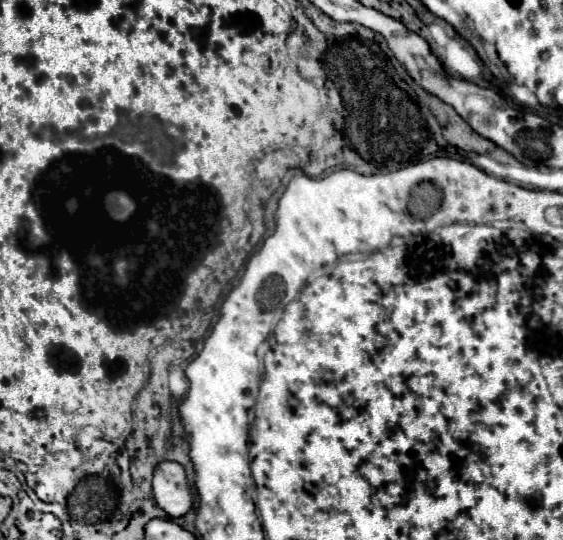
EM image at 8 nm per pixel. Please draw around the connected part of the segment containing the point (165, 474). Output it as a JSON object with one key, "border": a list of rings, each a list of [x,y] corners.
{"border":[[[169,460],[157,464],[153,472],[153,496],[157,506],[171,518],[185,516],[191,510],[193,498],[181,464]]]}

